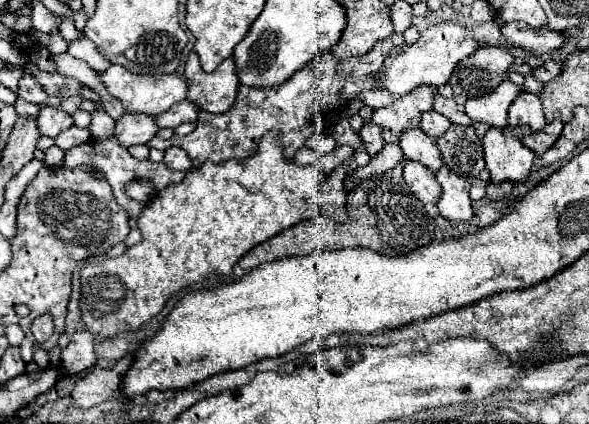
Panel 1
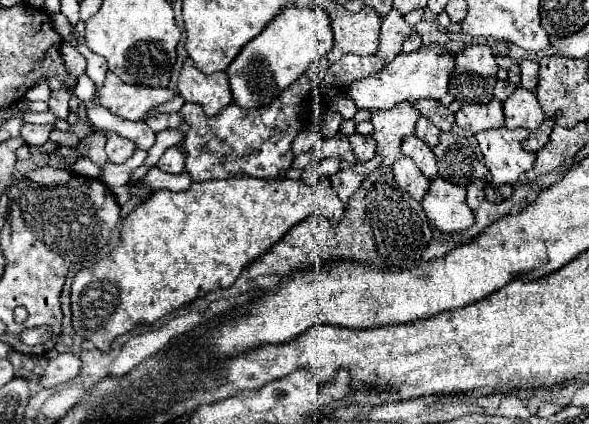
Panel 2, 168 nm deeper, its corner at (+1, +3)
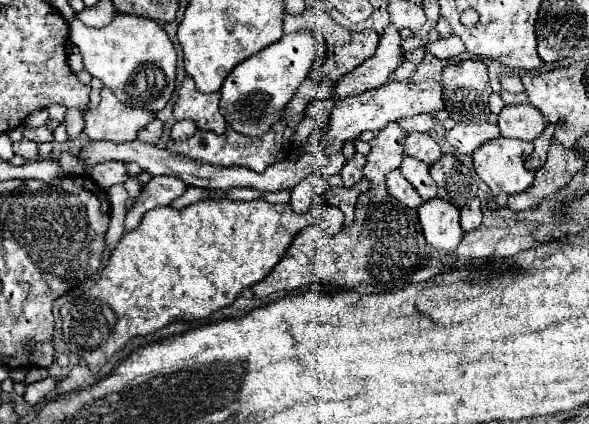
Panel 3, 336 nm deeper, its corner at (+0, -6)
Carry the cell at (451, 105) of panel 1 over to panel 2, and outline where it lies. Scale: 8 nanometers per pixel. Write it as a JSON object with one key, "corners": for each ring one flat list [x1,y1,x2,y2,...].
{"corners":[[422,98,420,102,416,102,416,108,422,112,422,116,426,116,430,122,434,122,442,132,452,130,452,126,454,126,454,112,448,110,446,106,442,106,438,100]]}

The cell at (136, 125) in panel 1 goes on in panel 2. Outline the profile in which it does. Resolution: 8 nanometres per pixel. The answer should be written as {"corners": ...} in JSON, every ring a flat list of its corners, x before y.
{"corners":[[106,132,106,138,108,138,108,144,106,144,106,154,110,158,110,162,126,162,134,150,136,150,136,144,128,138,122,138,120,134,116,132]]}

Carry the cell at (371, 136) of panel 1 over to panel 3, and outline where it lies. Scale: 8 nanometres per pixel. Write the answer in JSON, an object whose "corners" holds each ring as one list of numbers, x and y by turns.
{"corners":[[355,153,355,157,347,163,347,165,343,165,343,169,341,169,341,181,343,181,343,187,353,187,357,181,361,181,363,179,363,165,365,165,365,157,363,155,359,155,359,153]]}

